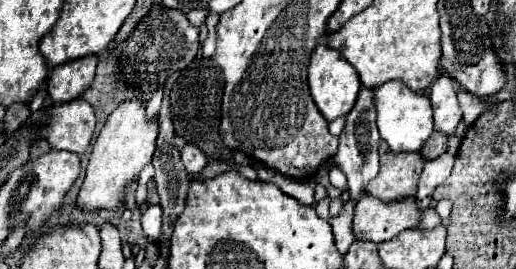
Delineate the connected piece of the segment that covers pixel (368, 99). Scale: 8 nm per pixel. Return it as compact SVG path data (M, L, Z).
M361 86L359 98L353 106L353 110L345 116L347 126L339 136L339 150L333 158L333 162L345 172L347 182L349 182L349 198L355 198L355 202L363 196L367 196L365 186L369 180L373 180L379 174L379 154L377 154L377 144L379 144L379 130L375 126L375 106L373 106L373 94L369 88Z

